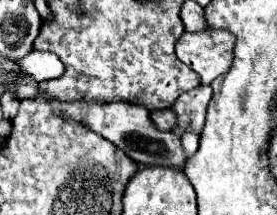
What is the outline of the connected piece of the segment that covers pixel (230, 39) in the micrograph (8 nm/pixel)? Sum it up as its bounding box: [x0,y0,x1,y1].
[175,29,235,83]

